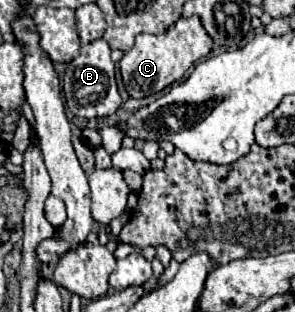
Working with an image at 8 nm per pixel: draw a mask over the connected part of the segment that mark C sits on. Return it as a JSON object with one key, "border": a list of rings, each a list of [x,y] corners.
{"border":[[[199,16],[191,18],[179,18],[173,26],[169,26],[163,34],[139,34],[135,38],[135,46],[125,52],[125,56],[119,60],[119,70],[123,76],[125,90],[131,98],[145,98],[151,94],[161,92],[165,86],[173,84],[175,80],[183,78],[183,74],[201,58],[205,58],[211,52],[211,38],[203,30]]]}

